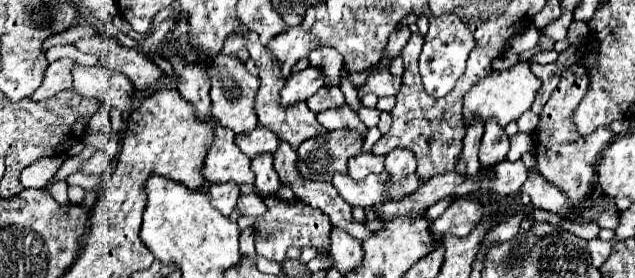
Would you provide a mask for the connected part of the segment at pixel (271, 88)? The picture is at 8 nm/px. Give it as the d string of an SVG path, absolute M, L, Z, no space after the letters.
M242 31L242 39L246 41L246 47L250 51L250 57L254 59L256 67L258 67L258 77L260 77L260 89L256 91L256 101L254 101L254 111L258 115L258 123L270 131L274 131L282 141L290 143L294 149L298 149L298 145L302 141L306 141L308 137L318 137L318 135L326 135L328 129L324 129L318 119L316 113L312 113L308 109L306 103L300 105L290 105L288 109L278 105L280 99L280 89L284 87L284 77L280 77L280 69L276 69L276 59L272 57L272 53L268 53L268 49L260 43L260 39L256 37L256 33L250 31Z

